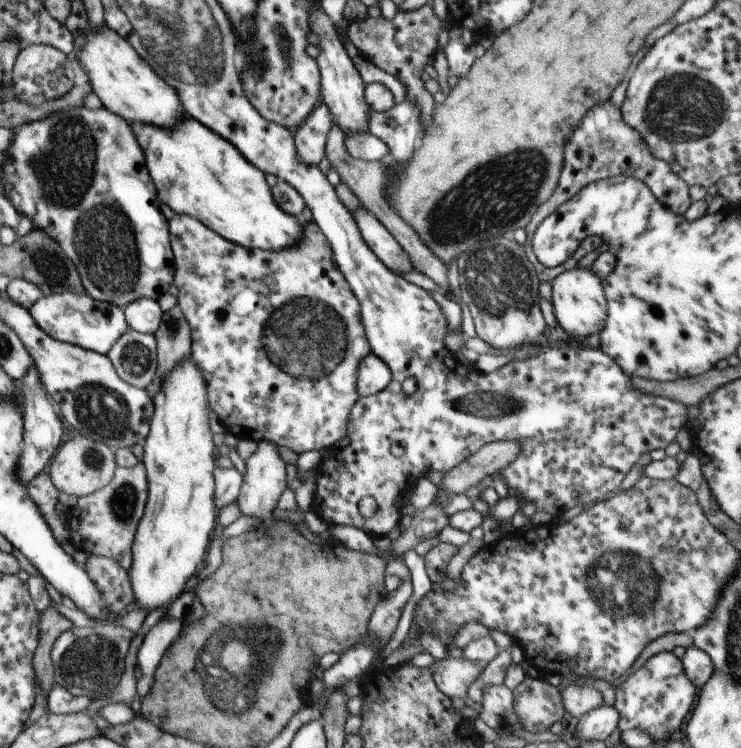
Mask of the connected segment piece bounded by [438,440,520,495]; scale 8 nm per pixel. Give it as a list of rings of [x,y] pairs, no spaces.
[[[502,440],[486,443],[462,464],[445,472],[440,494],[464,494],[466,490],[477,486],[479,482],[491,477],[494,472],[510,466],[520,454],[520,444],[516,440]]]

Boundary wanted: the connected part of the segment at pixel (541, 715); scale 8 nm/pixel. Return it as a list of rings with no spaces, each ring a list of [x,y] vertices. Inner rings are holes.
[[[527,676],[513,690],[513,695],[514,710],[531,732],[544,731],[567,717],[560,690],[548,683],[545,677],[534,679]]]

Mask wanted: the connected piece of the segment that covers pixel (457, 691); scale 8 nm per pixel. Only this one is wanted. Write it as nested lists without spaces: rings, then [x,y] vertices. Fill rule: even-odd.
[[[448,657],[436,660],[428,670],[432,672],[432,678],[440,692],[447,698],[465,699],[468,689],[480,676],[484,666],[484,663],[476,663],[468,658]]]

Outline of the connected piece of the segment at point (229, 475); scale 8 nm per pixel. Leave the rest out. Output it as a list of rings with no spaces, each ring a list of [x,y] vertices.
[[[214,468],[214,506],[219,510],[237,504],[244,476],[235,468]]]

